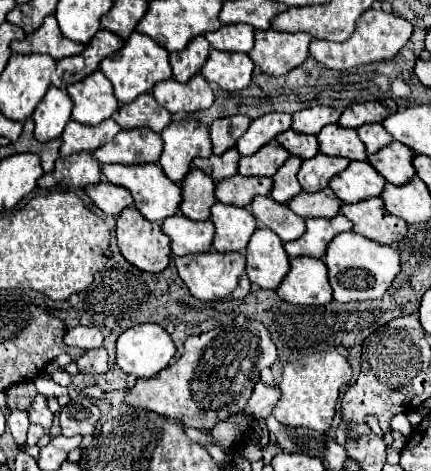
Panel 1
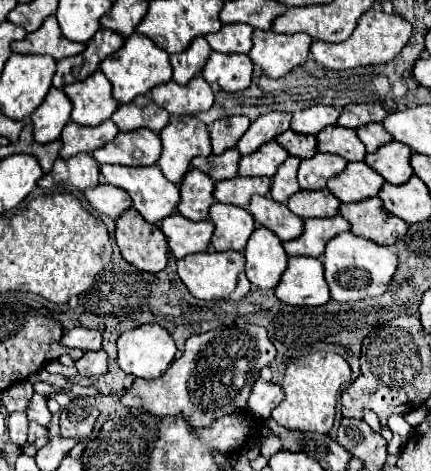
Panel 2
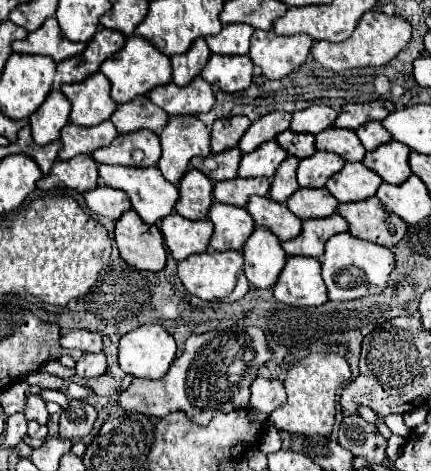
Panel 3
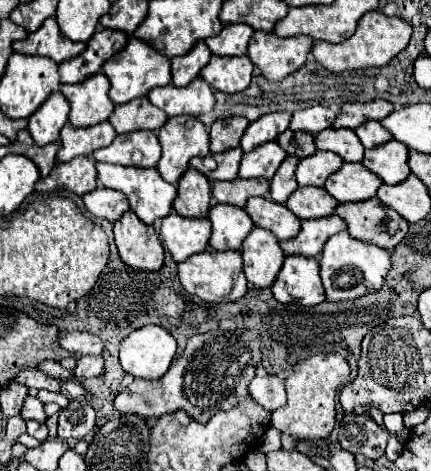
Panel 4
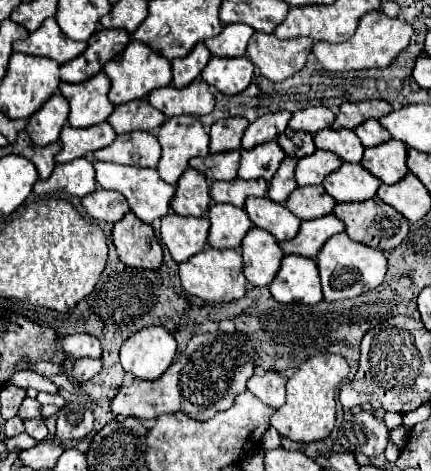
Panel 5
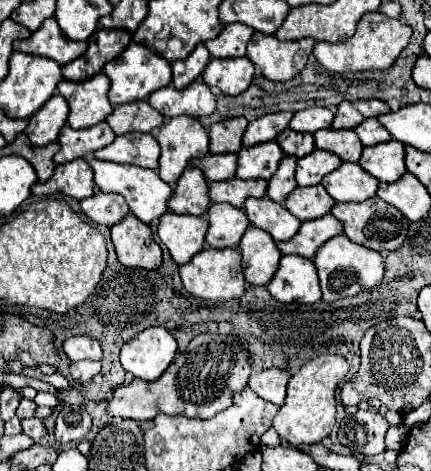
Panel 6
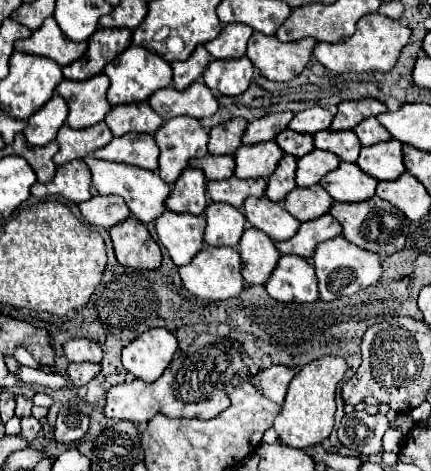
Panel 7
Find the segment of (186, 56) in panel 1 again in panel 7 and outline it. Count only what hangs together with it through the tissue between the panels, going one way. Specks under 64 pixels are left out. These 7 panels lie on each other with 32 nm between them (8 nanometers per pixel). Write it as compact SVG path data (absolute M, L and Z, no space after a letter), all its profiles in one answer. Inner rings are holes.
M204 46L196 48L188 60L172 62L170 66L174 70L174 88L184 90L192 82L196 82L202 76L202 72L208 66L208 62L210 62L210 54L208 54L208 50Z

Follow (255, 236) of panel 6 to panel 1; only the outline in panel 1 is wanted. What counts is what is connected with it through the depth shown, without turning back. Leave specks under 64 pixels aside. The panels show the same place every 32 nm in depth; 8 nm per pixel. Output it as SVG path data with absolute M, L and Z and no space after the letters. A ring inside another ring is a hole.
M258 228L246 246L246 274L264 290L276 290L290 270L282 240L268 228Z

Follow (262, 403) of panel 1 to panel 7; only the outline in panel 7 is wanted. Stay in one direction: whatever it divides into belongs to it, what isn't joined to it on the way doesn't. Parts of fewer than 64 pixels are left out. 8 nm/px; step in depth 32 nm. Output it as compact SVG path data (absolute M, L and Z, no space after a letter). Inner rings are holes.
M270 366L258 374L252 376L252 386L260 388L266 398L270 398L276 404L284 402L286 396L286 386L292 380L294 370L286 366Z

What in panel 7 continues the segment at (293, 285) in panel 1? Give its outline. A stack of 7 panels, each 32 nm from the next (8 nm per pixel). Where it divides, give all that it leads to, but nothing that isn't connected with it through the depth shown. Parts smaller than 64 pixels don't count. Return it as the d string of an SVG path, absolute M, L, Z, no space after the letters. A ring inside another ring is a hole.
M282 256L278 260L276 270L272 272L272 276L266 282L266 290L274 300L280 302L316 302L320 300L318 294L318 278L314 272L314 266L300 256Z

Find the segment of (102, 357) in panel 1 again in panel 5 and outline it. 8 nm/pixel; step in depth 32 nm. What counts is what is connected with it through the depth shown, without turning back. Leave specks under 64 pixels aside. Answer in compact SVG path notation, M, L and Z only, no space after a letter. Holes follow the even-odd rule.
M80 358L80 360L74 362L72 378L76 382L86 382L92 376L100 374L100 370L102 370L102 360L100 358Z

